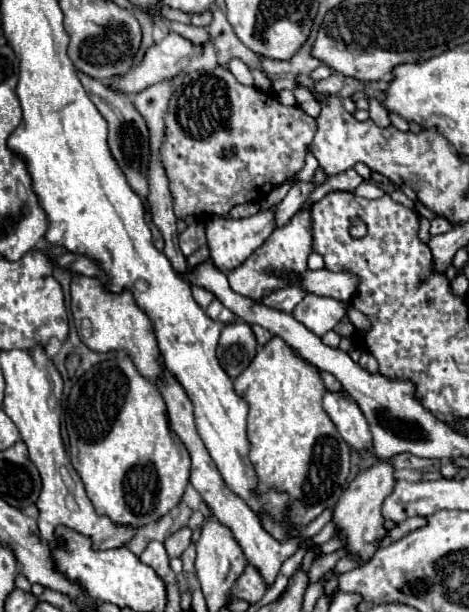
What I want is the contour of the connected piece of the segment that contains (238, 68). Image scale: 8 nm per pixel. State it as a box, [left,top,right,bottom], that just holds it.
[227,59,253,85]

